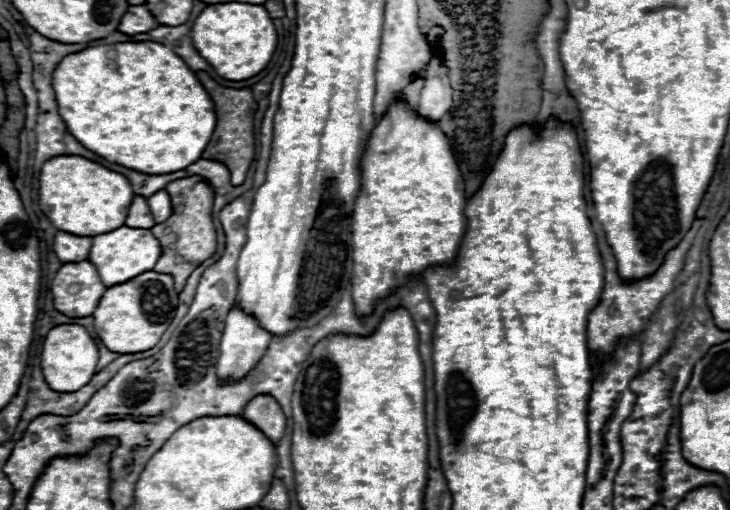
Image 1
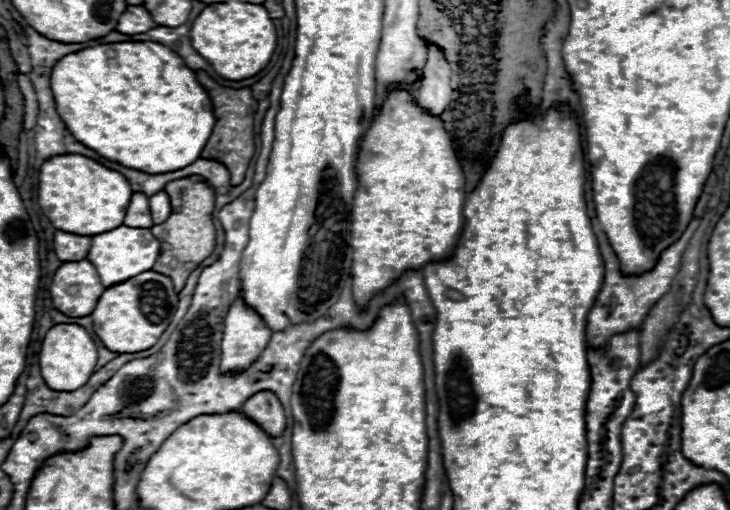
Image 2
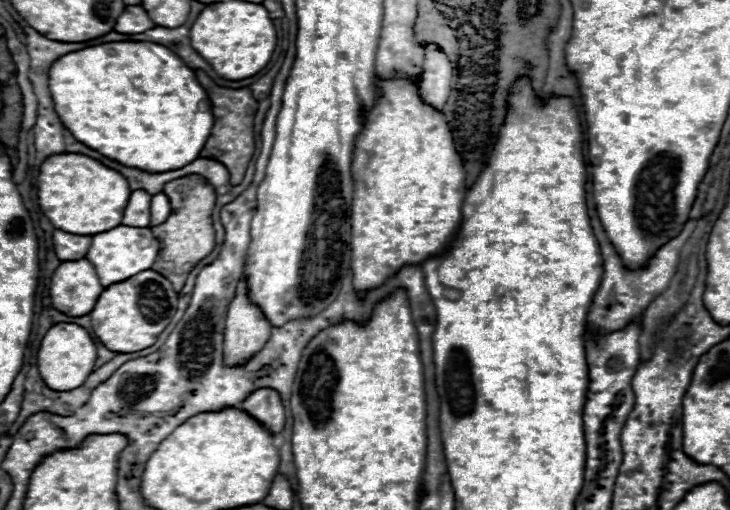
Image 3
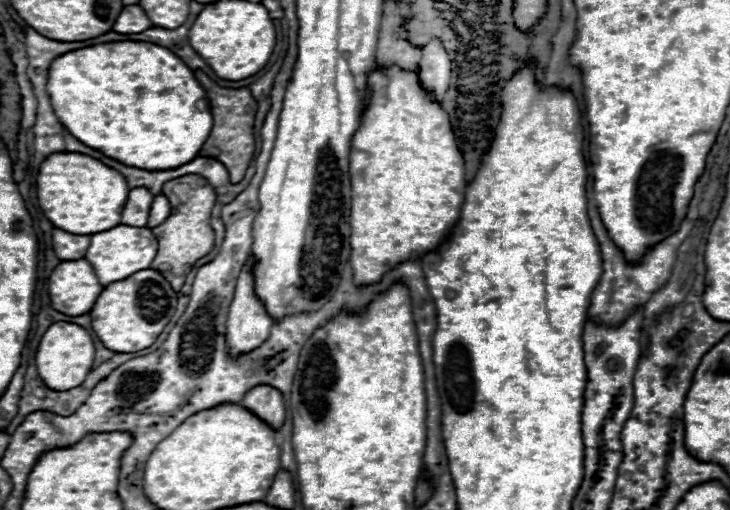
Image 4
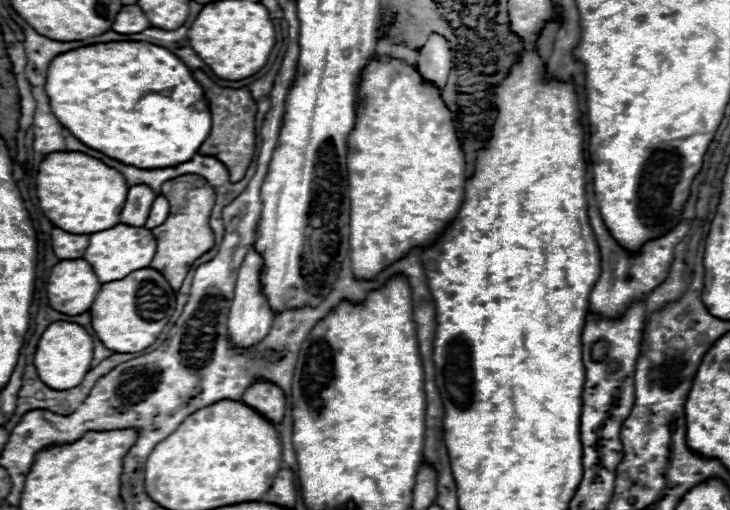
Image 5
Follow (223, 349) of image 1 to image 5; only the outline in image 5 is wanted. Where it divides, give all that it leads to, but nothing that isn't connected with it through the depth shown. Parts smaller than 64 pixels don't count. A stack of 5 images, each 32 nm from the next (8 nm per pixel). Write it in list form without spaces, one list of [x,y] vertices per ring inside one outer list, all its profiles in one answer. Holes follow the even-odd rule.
[[[254,248],[248,250],[240,272],[238,272],[238,280],[236,280],[236,292],[234,292],[234,300],[230,306],[230,314],[228,314],[228,332],[230,332],[230,342],[238,348],[252,348],[254,344],[262,342],[264,336],[268,336],[274,314],[268,306],[268,300],[260,294],[260,286],[258,286],[258,272],[262,268],[262,256],[258,256],[258,252],[254,252]]]

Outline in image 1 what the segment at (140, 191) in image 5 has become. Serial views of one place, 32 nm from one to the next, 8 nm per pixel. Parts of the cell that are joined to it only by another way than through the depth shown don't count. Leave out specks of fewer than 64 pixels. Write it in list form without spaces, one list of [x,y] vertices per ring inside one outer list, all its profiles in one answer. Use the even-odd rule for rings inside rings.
[[[134,196],[128,216],[126,216],[126,226],[130,228],[152,228],[152,212],[148,208],[148,200],[144,196]]]

